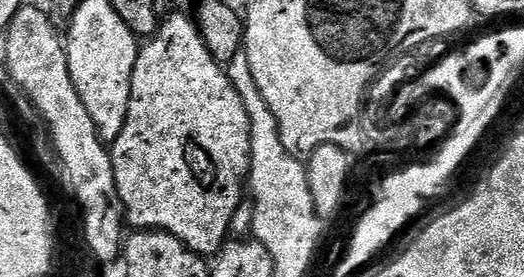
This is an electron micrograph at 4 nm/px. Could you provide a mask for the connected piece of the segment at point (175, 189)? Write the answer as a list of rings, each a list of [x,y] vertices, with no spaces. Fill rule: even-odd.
[[[170,16],[161,21],[158,31],[139,47],[136,66],[132,70],[132,86],[128,114],[124,122],[124,130],[112,142],[110,157],[114,167],[114,177],[122,205],[126,207],[126,223],[134,230],[153,230],[172,234],[180,242],[184,242],[191,250],[203,258],[213,258],[222,251],[230,235],[229,226],[235,223],[238,207],[242,204],[242,191],[246,192],[250,179],[250,156],[252,150],[252,134],[250,133],[248,111],[244,108],[236,86],[227,79],[227,69],[212,58],[208,46],[204,42],[202,32],[197,23],[186,16]]]

